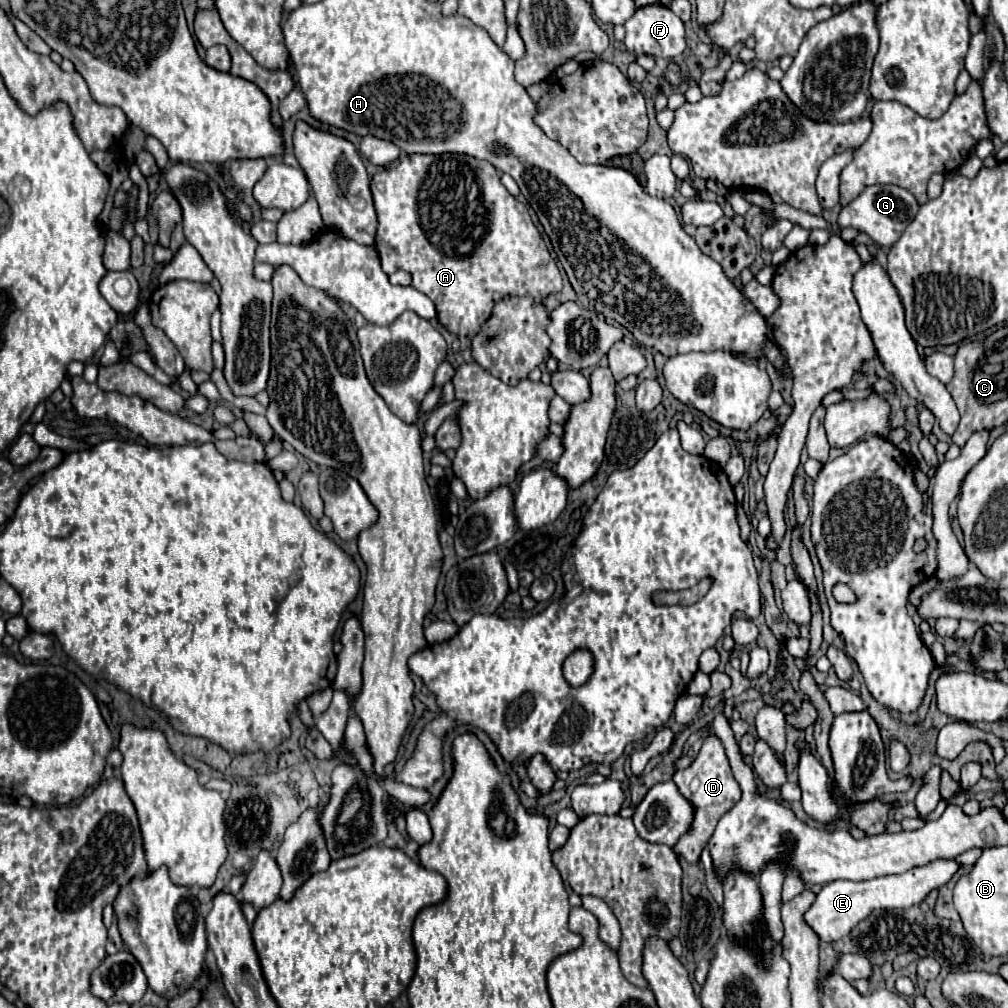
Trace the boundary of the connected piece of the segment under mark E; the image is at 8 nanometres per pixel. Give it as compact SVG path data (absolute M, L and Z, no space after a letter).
M939 859L923 867L915 867L911 871L899 873L899 875L875 877L869 881L827 883L817 893L817 899L811 905L811 909L805 913L805 921L813 927L813 931L819 935L821 941L827 941L827 943L837 941L843 935L847 935L861 919L865 919L875 909L905 909L905 907L921 903L929 891L945 885L957 869L959 869L959 863L955 863L953 859Z

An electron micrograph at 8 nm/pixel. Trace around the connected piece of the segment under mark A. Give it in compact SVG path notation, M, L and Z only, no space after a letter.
M445 153L445 155L405 155L401 159L399 165L387 169L387 171L381 171L373 177L371 181L371 191L373 191L373 201L375 201L375 209L377 209L377 219L379 219L379 229L377 229L377 251L379 251L379 257L381 257L381 265L383 265L383 271L387 275L391 275L393 271L397 269L403 269L407 271L411 277L413 277L413 287L421 293L425 293L437 307L437 321L439 325L443 325L449 333L457 335L457 337L475 337L481 329L481 325L489 319L491 315L491 309L493 309L493 303L501 301L505 295L519 295L519 297L525 297L525 295L531 295L535 297L537 301L543 301L547 299L551 293L557 293L561 287L563 287L563 281L561 281L561 273L555 265L555 261L551 259L537 227L533 225L531 221L531 215L527 211L527 207L517 201L507 189L505 185L501 183L499 179L499 173L497 169L487 163L487 161L479 161L475 157L469 157L469 155L451 155L451 153Z

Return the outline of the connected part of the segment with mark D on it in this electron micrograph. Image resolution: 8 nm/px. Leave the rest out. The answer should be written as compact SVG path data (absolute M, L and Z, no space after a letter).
M709 735L699 751L699 755L695 757L693 765L689 769L681 769L675 773L673 781L677 783L679 791L695 805L695 819L691 825L691 831L685 833L679 843L675 845L675 853L685 857L691 863L699 861L699 855L703 851L703 845L709 841L709 837L715 831L717 821L741 799L741 789L739 783L735 781L735 777L731 775L731 767L729 767L729 759L725 755L723 743L717 735Z

